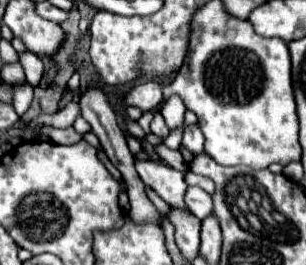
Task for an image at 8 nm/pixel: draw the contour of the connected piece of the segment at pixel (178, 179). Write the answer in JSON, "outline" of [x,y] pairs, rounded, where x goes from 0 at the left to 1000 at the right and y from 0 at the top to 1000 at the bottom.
{"outline":[[[441,608],[441,638],[448,638],[461,683],[480,706],[493,706],[565,789],[624,804],[605,774],[611,691],[598,675],[598,645],[578,645],[552,623],[539,623],[533,608]]]}

